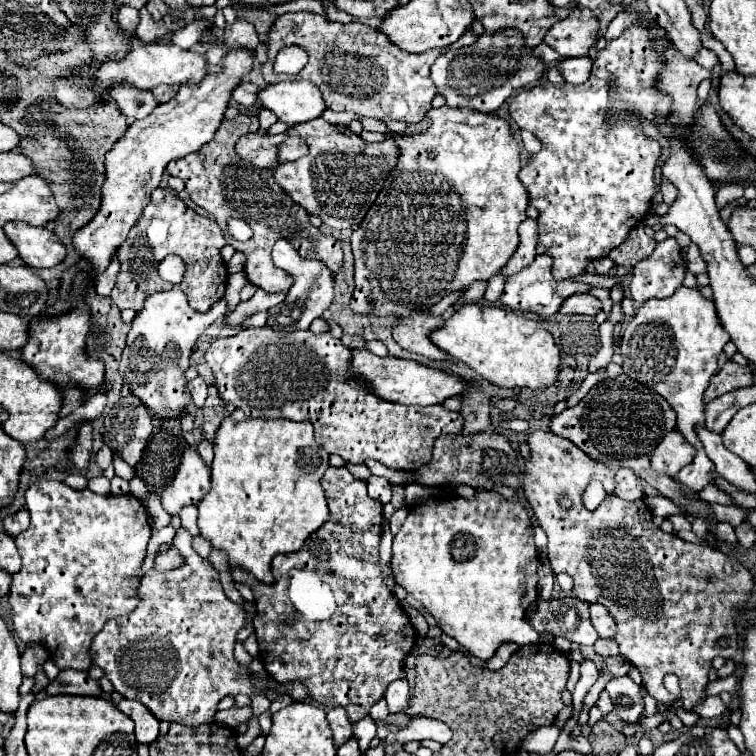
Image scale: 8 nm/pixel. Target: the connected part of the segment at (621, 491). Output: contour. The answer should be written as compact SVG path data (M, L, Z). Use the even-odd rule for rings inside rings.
M629 468L617 470L617 476L615 476L615 494L619 498L623 498L623 500L643 500L645 498L645 490L643 490L641 480Z

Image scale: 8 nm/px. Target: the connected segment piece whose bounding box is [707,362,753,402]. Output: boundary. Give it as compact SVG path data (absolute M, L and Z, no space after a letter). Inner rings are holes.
M725 362L723 370L717 372L717 376L713 376L709 382L707 402L719 398L721 394L727 394L737 388L745 388L745 386L753 386L751 370L747 366L739 366L737 362Z

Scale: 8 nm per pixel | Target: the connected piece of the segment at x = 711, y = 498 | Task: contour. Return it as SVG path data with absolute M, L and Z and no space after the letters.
M708 484L707 486L705 486L705 488L703 488L703 490L699 493L699 497L711 504L733 504L733 501L731 500L731 498L729 498L729 495L721 492L717 487L714 487L713 484Z

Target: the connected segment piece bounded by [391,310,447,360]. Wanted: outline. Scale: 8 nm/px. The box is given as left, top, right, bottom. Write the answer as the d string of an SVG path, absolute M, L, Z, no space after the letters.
M415 310L409 318L399 318L391 326L391 334L395 342L415 354L433 358L433 360L445 360L447 356L429 340L429 332L439 328L443 324L441 316L431 316L429 312Z

